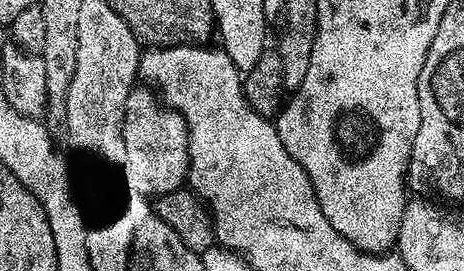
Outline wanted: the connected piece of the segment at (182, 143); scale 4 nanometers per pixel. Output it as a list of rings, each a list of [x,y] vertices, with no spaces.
[[[140,85],[126,97],[122,141],[126,145],[122,172],[125,192],[159,197],[185,186],[188,177],[188,126],[178,112],[158,102],[155,90]]]

